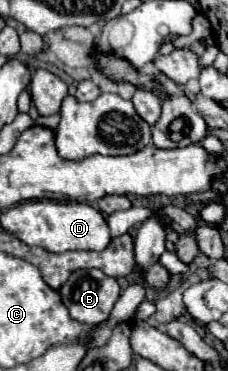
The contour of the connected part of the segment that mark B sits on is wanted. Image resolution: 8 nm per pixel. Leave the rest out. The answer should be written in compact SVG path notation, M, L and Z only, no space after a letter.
M93 268L73 272L59 288L59 294L71 318L87 326L97 326L109 318L121 290L115 278Z

